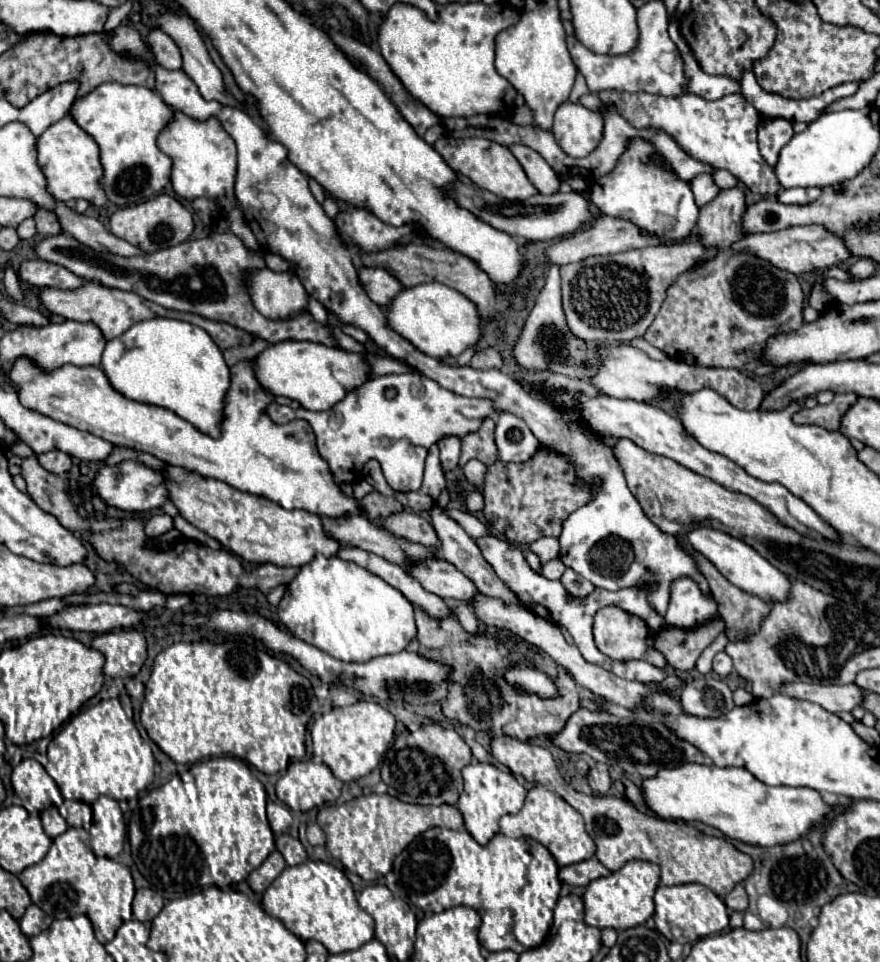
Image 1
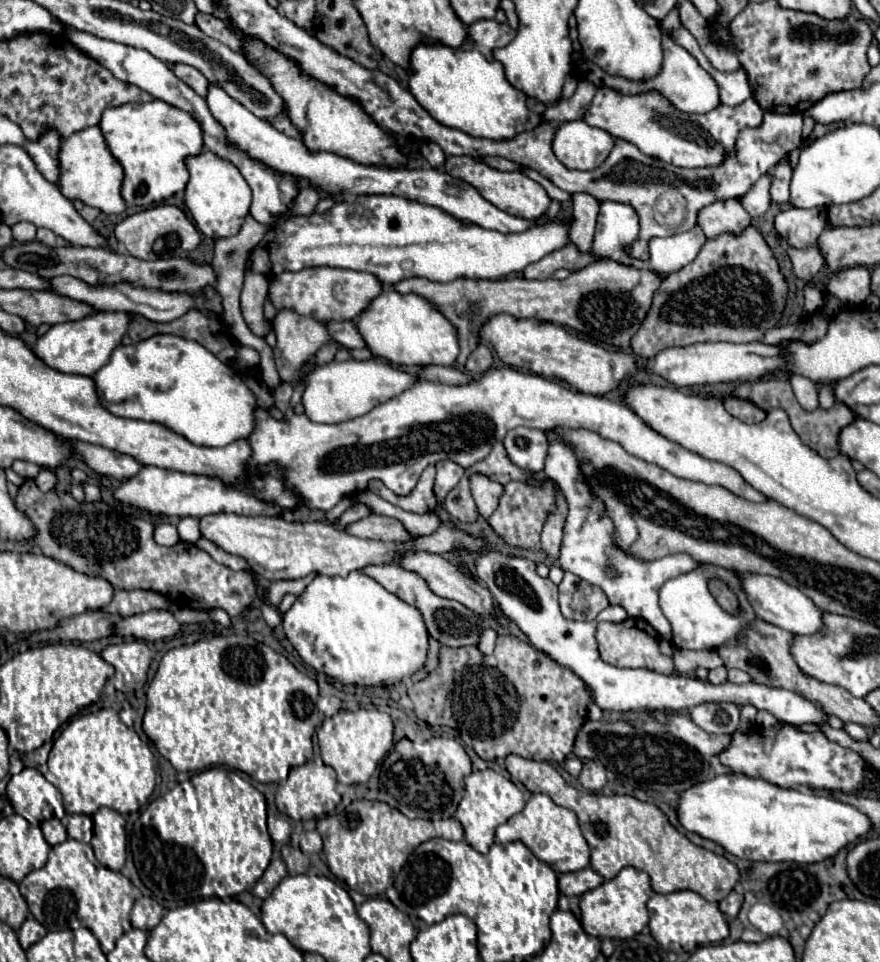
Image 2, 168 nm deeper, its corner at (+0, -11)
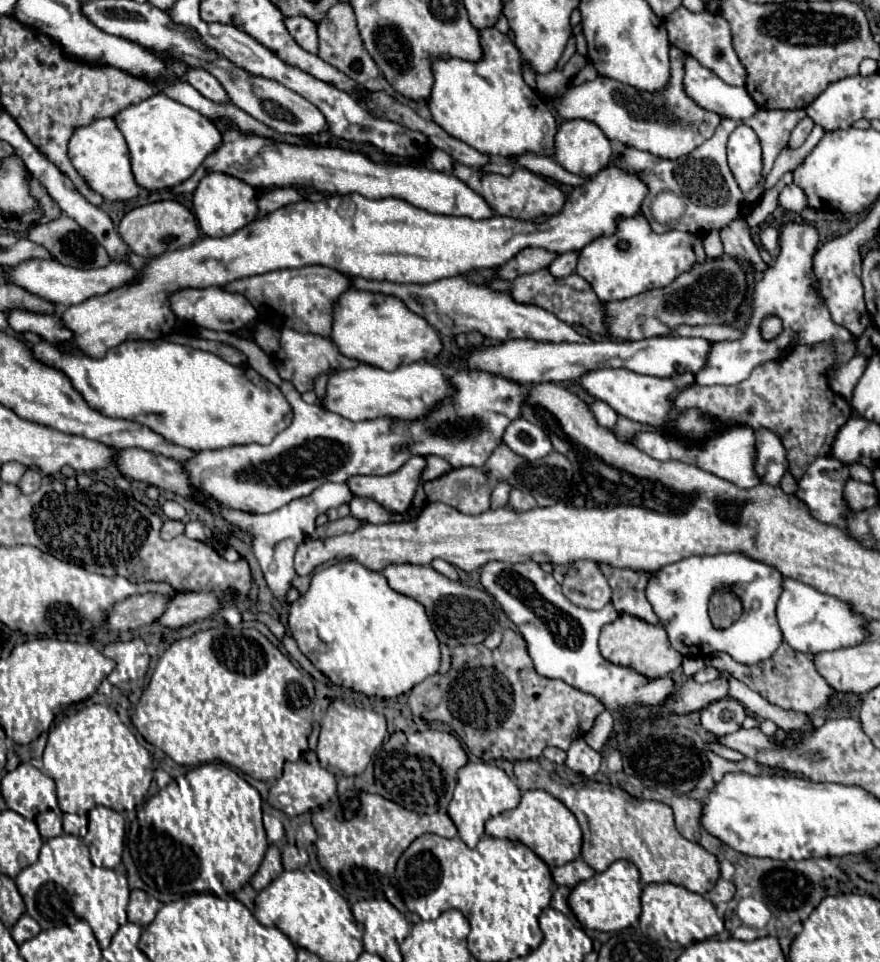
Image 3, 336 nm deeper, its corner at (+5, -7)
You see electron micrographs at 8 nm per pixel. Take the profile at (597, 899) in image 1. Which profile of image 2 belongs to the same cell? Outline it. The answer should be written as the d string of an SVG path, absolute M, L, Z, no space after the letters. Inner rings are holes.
M626 866L618 872L616 878L602 882L598 888L584 892L580 898L582 910L582 926L590 936L596 938L632 938L642 932L648 924L648 910L646 902L652 896L650 876L642 870Z

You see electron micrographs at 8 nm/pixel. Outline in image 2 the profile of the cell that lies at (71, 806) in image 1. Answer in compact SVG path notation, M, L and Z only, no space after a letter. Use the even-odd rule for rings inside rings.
M66 814L61 822L69 838L89 843L93 836L93 822L90 819L87 815Z

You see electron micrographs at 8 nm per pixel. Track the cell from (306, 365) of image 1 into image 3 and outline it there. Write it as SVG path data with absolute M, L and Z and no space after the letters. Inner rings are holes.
M415 362L409 366L397 366L387 372L371 364L359 364L349 370L337 370L329 376L321 406L347 420L371 420L379 416L393 416L403 420L417 420L429 414L451 392L447 376L429 362Z

